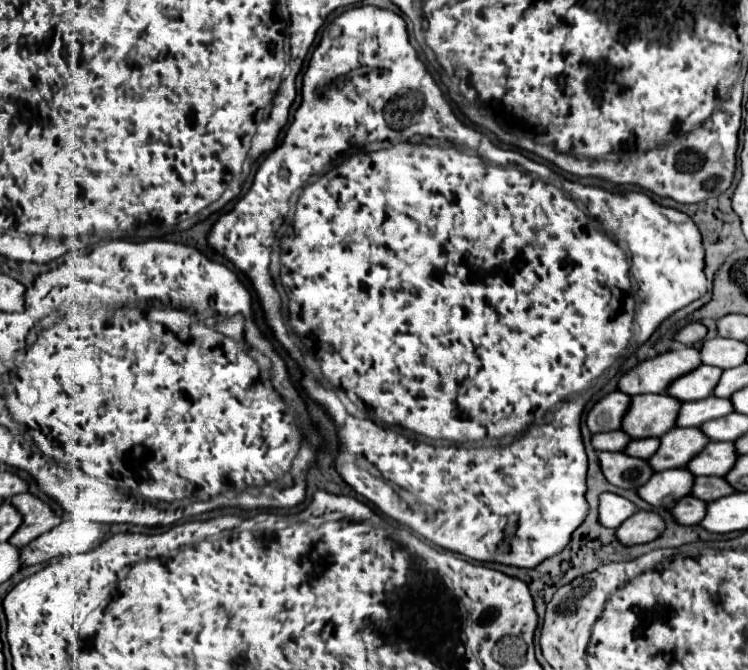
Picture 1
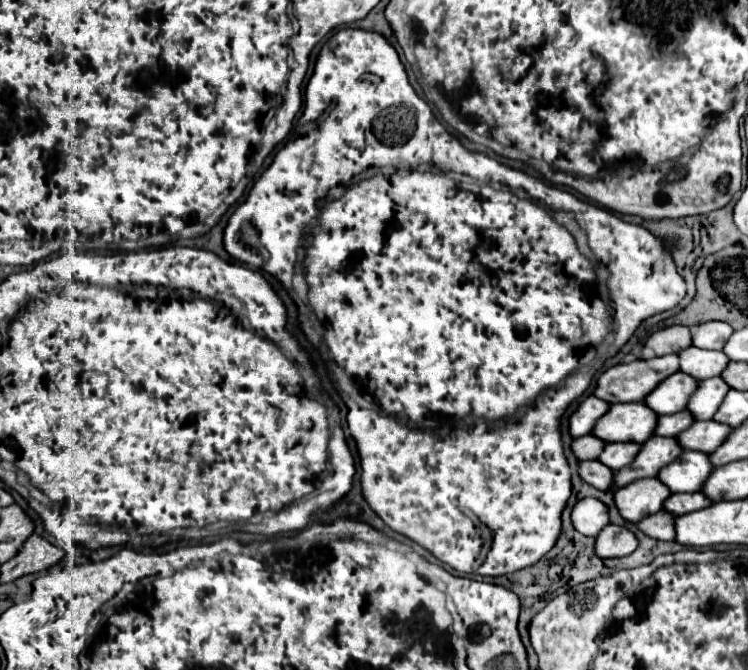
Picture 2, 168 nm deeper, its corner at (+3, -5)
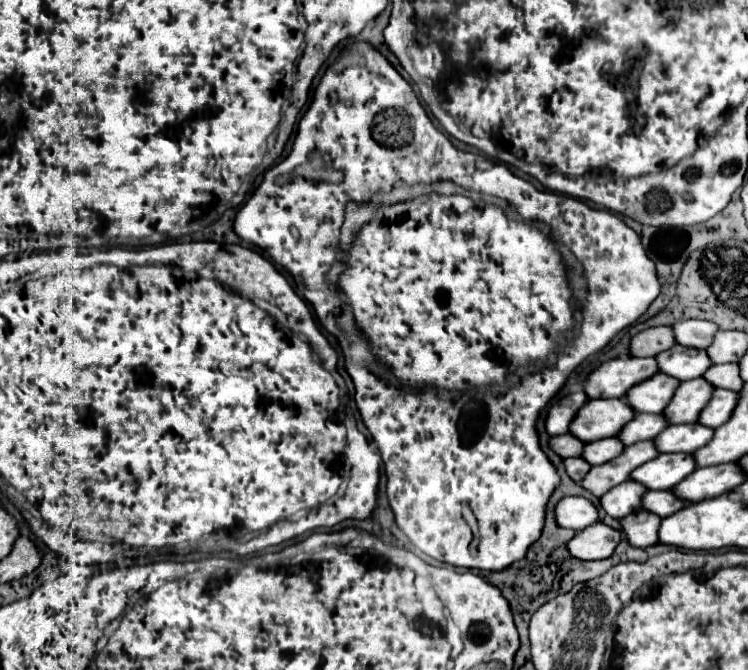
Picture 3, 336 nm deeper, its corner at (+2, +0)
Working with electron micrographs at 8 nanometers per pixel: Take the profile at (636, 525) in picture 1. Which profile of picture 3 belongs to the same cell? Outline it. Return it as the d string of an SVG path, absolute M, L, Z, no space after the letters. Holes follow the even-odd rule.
M597 522L577 532L567 542L567 550L573 558L579 560L605 560L613 554L615 546L619 544L619 538L619 530L613 530L603 522Z

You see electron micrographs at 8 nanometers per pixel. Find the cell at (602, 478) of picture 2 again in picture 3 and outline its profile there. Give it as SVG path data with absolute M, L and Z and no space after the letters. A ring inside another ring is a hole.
M565 458L563 466L565 466L565 472L569 474L569 478L575 482L579 482L587 474L587 468L591 468L585 460L579 460L579 458Z

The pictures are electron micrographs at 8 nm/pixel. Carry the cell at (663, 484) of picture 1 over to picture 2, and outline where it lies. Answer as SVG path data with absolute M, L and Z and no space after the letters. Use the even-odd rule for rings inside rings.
M656 477L638 479L626 487L620 487L614 493L616 507L620 515L628 521L642 521L648 515L654 515L662 509L662 503L672 495L672 491Z

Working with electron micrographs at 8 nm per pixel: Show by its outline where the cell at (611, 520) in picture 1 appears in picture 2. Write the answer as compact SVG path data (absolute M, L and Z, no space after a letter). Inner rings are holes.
M580 499L572 511L572 523L582 535L596 537L610 523L608 507L598 499Z

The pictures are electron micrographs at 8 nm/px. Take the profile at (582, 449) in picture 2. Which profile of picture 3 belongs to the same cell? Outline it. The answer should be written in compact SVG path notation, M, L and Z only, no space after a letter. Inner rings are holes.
M561 434L549 440L549 448L561 456L561 458L571 458L571 456L579 456L579 452L583 452L583 442L575 440L571 434Z

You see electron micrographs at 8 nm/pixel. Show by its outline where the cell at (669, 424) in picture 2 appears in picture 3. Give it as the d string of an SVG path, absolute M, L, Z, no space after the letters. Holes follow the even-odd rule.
M637 414L617 432L617 438L623 446L631 446L641 440L653 440L667 426L669 424L663 420L663 414Z

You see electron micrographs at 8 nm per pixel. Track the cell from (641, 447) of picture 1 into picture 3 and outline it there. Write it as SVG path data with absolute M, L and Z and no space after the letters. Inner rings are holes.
M603 438L603 440L597 440L597 442L585 444L581 458L585 462L589 462L591 466L595 466L595 464L605 464L607 460L613 460L621 452L623 452L623 444L619 444L619 440Z

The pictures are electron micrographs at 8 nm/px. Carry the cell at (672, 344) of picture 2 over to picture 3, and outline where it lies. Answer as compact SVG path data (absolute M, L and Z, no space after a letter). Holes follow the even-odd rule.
M657 326L657 328L647 328L639 334L633 336L629 350L631 356L639 356L639 358L647 358L647 356L657 356L659 352L673 348L675 338L669 326Z

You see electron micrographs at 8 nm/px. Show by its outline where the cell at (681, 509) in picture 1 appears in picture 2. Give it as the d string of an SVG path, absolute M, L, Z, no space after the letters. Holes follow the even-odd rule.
M658 511L650 517L646 517L642 523L638 523L640 531L644 531L646 535L660 539L660 541L674 541L674 523L676 523L676 515L670 511Z

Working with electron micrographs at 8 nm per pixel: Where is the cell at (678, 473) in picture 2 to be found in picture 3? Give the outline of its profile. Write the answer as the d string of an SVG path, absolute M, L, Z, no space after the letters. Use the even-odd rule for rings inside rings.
M659 454L631 472L631 480L643 484L647 490L671 490L685 476L695 470L691 454Z

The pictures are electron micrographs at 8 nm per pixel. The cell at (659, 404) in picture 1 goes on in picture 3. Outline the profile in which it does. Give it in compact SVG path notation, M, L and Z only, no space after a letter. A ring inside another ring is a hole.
M587 400L569 424L569 434L585 444L609 438L615 436L631 416L635 416L635 412L625 400Z

